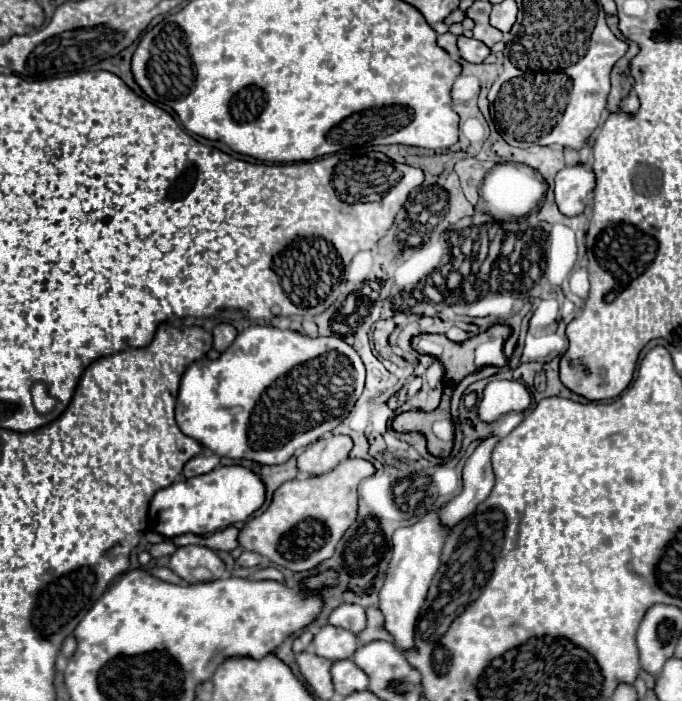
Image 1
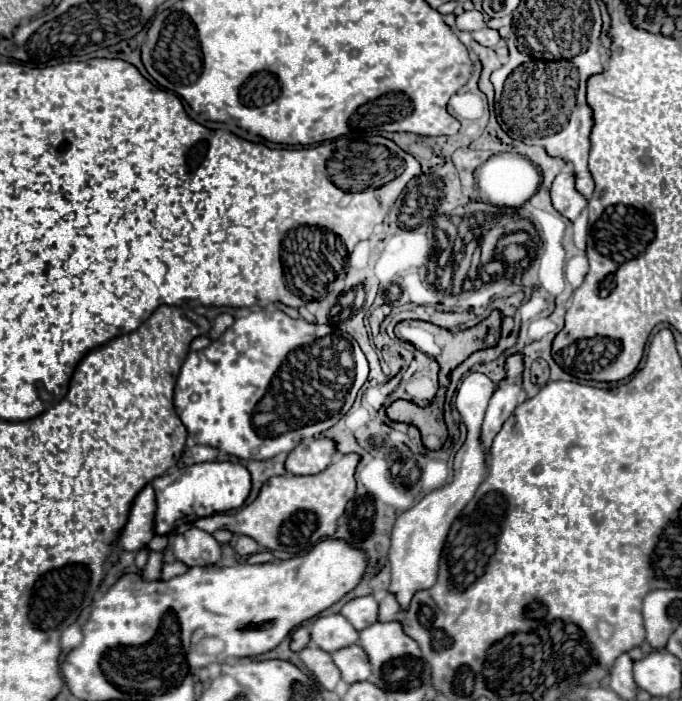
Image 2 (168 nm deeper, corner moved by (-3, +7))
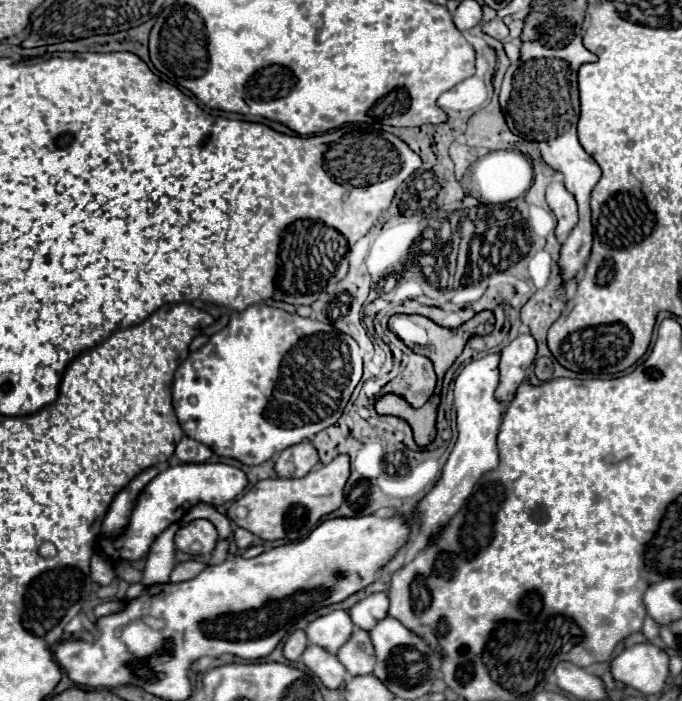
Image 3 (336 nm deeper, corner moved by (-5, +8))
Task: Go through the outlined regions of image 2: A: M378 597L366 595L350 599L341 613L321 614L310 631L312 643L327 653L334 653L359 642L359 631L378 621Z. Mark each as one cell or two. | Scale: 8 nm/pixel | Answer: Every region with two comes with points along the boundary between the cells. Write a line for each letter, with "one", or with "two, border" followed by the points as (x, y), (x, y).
A: two, border (341, 613), (350, 623), (358, 632)

